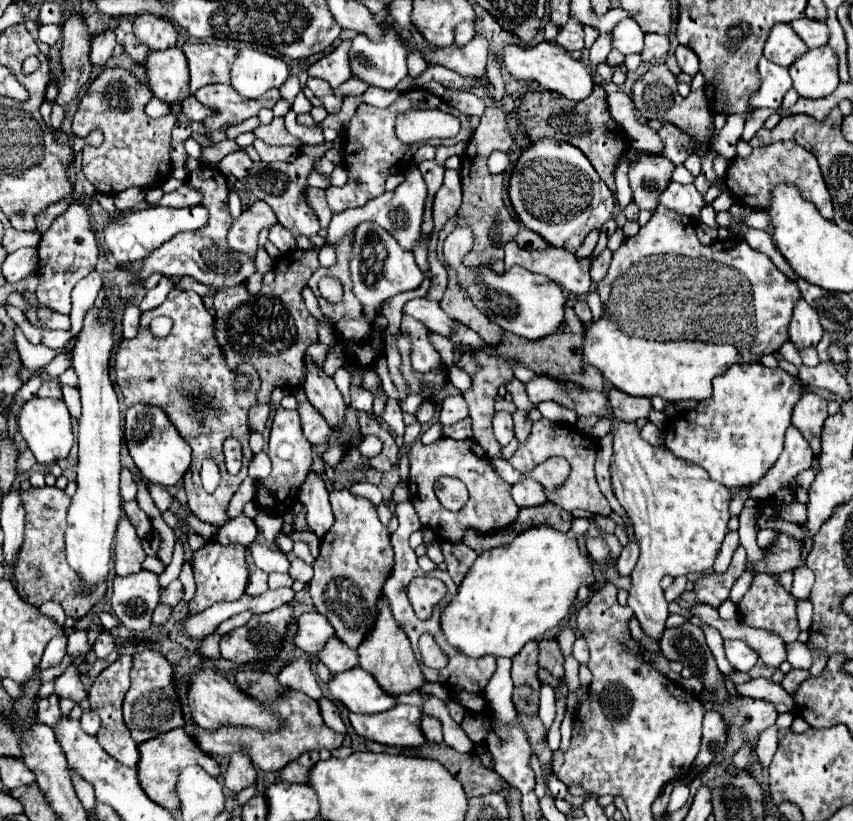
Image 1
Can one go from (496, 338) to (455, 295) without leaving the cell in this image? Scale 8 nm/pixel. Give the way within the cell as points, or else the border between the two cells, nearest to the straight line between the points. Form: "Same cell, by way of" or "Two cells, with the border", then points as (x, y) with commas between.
Same cell, by way of (473, 314)

